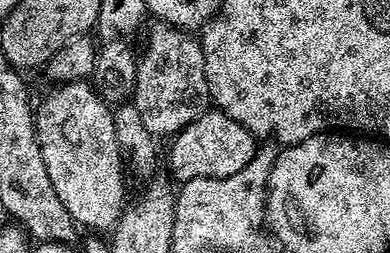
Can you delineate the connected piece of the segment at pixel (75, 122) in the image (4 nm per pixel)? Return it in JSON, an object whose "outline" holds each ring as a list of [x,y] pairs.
{"outline":[[[66,81],[51,91],[36,109],[35,132],[38,134],[38,144],[49,180],[57,198],[65,206],[76,224],[89,227],[90,231],[106,233],[112,231],[125,206],[123,194],[125,184],[125,163],[116,138],[112,109],[97,90],[86,81]]]}

